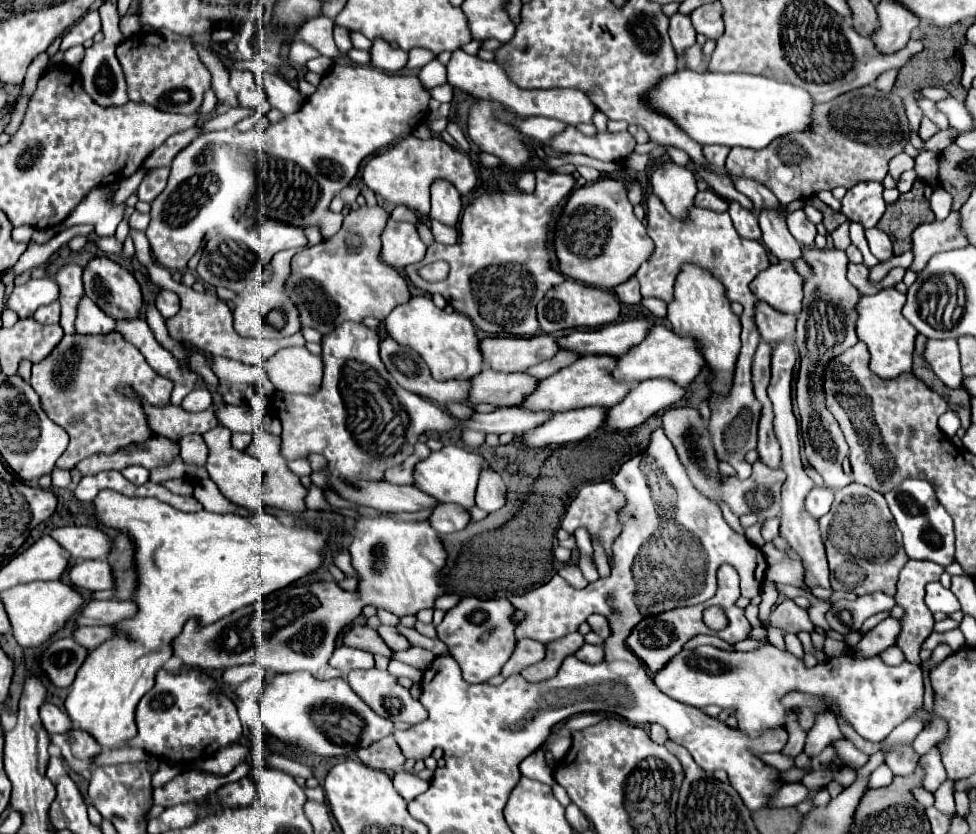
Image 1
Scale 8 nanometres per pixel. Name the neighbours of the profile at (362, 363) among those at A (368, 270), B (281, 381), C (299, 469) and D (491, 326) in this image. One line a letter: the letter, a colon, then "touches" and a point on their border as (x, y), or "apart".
A: touches (340, 323)
B: touches (311, 392)
C: touches (297, 458)
D: apart

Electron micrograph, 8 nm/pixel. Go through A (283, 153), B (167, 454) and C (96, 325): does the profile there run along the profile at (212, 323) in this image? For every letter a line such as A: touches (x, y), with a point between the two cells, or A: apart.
A: touches (152, 253)
B: apart
C: apart

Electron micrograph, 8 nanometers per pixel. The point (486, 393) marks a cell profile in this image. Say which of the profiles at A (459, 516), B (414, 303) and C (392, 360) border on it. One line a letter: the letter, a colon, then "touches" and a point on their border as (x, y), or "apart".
A: apart
B: touches (478, 373)
C: touches (467, 392)

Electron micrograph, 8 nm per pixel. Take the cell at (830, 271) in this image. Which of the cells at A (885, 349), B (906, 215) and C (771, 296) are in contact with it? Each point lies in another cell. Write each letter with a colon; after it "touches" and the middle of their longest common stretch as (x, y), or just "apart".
A: touches (856, 319)
B: apart
C: touches (802, 296)

